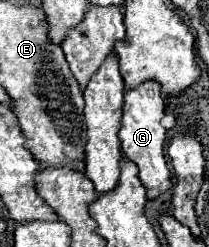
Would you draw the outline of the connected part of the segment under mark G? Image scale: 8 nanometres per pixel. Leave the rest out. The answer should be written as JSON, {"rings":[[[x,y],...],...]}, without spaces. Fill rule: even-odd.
{"rings":[[[146,81],[134,91],[126,91],[124,95],[124,115],[122,115],[122,129],[120,141],[124,157],[138,165],[138,177],[146,187],[148,199],[158,199],[172,187],[170,169],[164,157],[164,143],[166,143],[166,129],[162,127],[164,117],[164,97],[160,93],[160,85],[154,81]]]}

